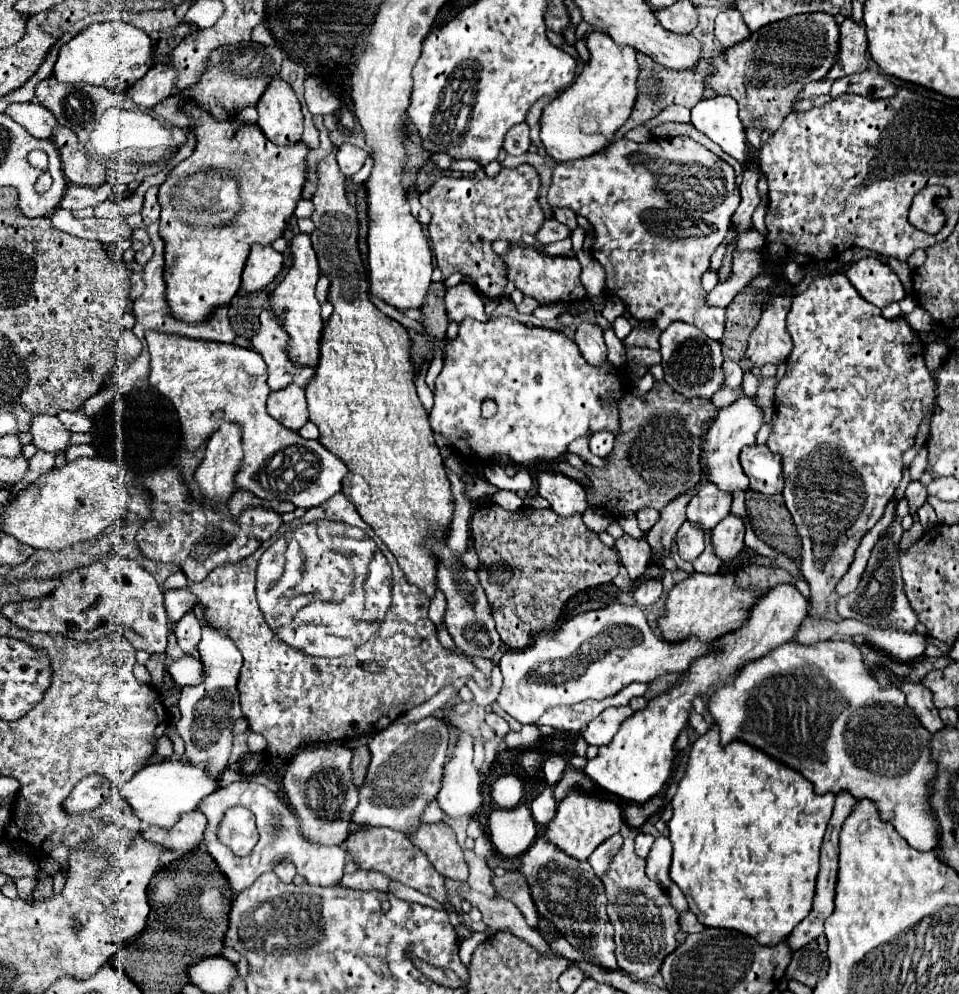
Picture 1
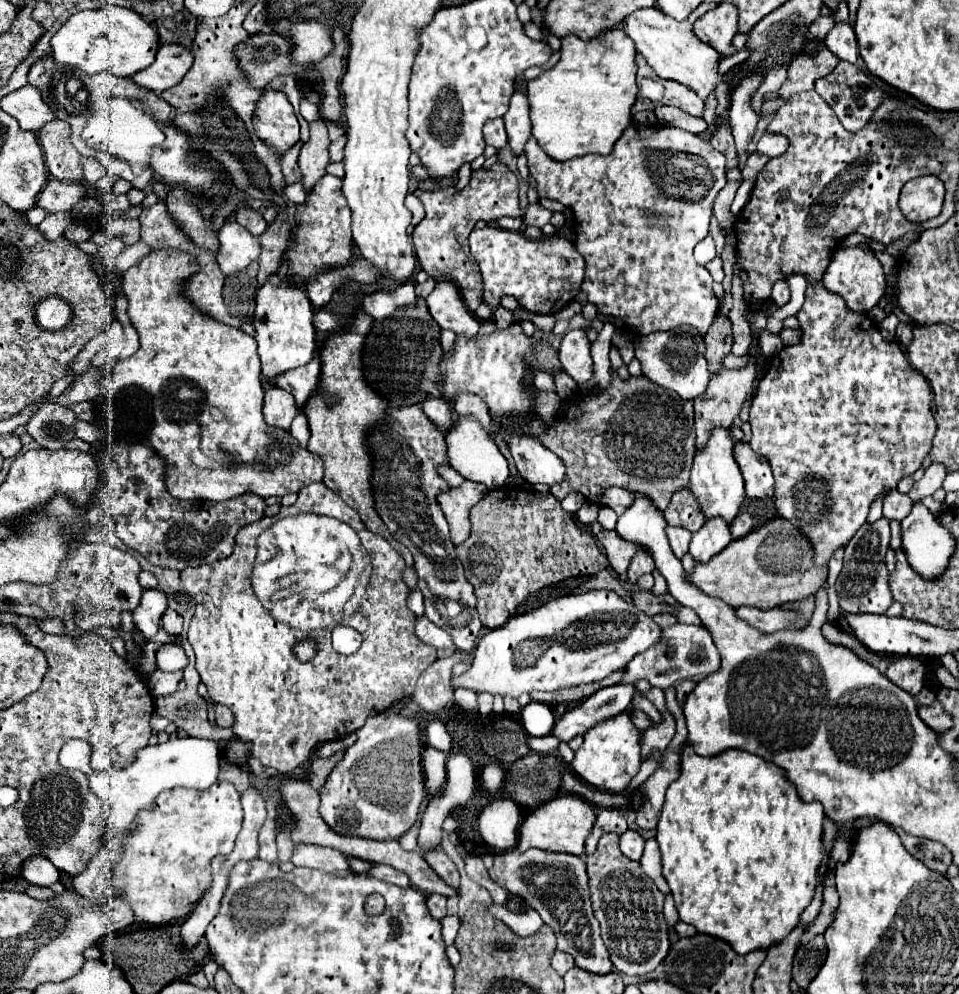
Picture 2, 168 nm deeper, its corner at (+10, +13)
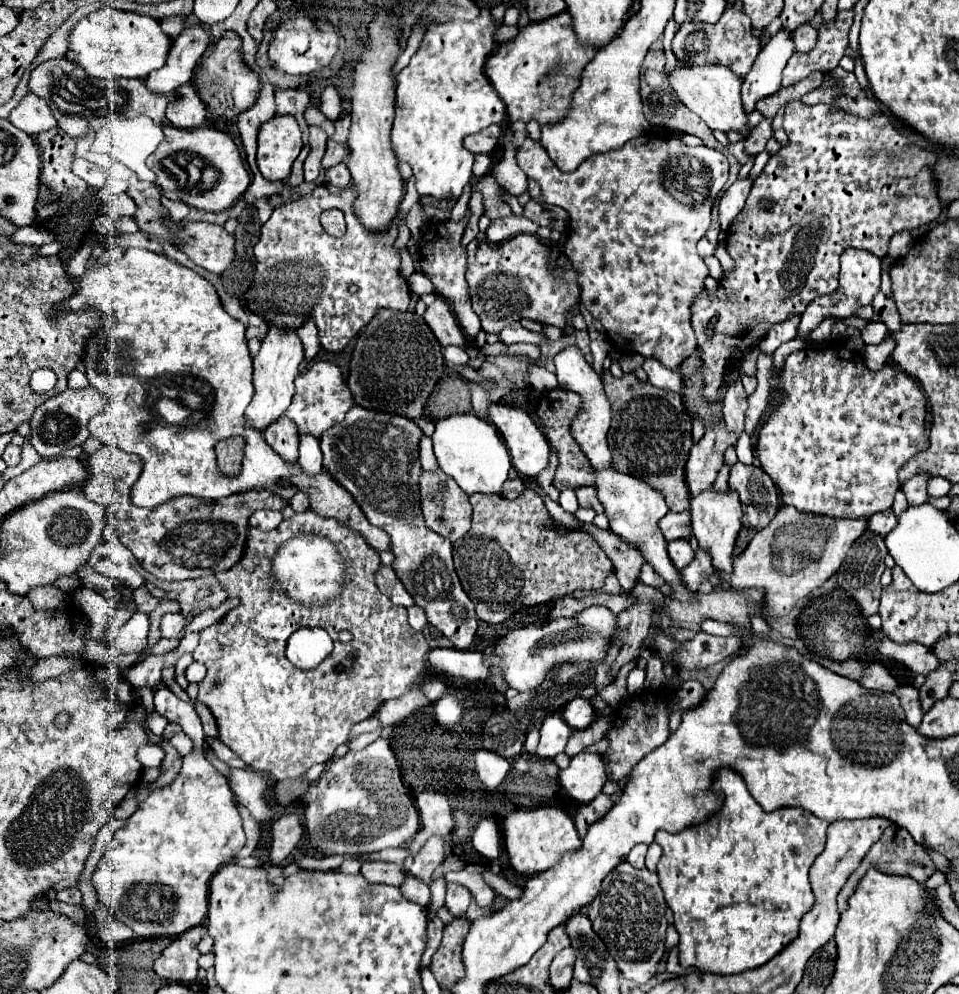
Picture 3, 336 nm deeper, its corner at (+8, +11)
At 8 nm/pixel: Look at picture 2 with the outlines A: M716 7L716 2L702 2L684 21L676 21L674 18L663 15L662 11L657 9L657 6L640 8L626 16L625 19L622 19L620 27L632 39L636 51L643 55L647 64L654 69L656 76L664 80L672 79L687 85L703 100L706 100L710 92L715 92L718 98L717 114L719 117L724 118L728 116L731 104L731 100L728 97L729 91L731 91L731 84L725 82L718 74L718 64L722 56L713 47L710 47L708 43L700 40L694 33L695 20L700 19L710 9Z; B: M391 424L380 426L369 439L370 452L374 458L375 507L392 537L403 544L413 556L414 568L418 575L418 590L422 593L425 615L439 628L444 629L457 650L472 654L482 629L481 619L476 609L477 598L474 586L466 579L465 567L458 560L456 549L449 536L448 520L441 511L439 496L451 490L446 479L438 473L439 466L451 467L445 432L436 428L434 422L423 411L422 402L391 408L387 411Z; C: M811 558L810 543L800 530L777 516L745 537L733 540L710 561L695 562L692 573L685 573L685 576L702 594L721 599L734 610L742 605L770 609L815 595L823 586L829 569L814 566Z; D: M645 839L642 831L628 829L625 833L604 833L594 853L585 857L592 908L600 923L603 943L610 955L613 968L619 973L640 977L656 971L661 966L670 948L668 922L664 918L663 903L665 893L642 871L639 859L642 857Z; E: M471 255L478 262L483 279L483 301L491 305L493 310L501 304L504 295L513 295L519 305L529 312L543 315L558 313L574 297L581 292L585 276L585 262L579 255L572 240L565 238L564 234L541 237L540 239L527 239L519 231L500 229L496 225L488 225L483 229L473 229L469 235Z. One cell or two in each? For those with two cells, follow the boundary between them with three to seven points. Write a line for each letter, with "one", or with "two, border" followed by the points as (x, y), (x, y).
A: one
B: one
C: one
D: two, border (621, 836), (618, 843), (619, 849), (629, 858), (638, 861)
E: one

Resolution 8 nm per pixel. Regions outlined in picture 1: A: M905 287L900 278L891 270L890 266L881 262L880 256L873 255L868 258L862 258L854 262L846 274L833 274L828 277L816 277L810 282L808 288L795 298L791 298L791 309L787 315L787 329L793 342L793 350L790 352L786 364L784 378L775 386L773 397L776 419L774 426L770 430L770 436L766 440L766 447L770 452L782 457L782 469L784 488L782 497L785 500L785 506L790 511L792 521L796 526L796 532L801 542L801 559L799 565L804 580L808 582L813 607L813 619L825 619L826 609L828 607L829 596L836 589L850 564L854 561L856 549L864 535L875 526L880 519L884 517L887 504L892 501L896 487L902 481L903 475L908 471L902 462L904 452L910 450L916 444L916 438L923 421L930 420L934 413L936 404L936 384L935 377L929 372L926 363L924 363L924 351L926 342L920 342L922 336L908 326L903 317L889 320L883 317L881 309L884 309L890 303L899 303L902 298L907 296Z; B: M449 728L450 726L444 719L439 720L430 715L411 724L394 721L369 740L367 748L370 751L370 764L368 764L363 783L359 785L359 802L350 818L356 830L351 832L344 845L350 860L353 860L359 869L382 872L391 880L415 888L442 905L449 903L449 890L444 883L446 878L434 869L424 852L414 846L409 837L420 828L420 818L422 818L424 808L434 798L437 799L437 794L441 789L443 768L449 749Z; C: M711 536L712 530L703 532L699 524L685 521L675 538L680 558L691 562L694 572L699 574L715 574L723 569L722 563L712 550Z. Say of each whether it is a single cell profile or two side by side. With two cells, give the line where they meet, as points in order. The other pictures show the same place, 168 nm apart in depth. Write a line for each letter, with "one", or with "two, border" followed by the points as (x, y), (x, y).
A: two, border (845, 275), (851, 285), (865, 299), (881, 308)
B: two, border (356, 830), (364, 826), (384, 826), (401, 831), (408, 837)
C: two, border (705, 532), (703, 534), (704, 548), (692, 562)

